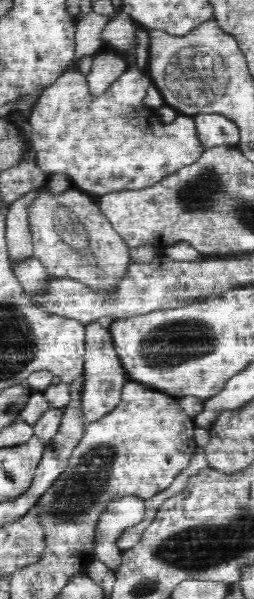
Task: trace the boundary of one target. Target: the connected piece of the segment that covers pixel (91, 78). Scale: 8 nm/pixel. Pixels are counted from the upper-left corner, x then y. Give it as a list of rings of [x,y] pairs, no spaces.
[[[118,50],[95,54],[93,57],[91,70],[86,77],[90,94],[97,98],[109,89],[129,66]]]

